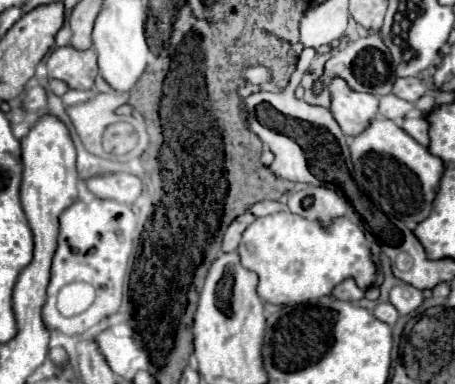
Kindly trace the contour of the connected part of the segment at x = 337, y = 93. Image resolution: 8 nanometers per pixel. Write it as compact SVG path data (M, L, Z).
M342 79L330 83L332 115L348 137L356 137L378 115L378 97L352 91Z

